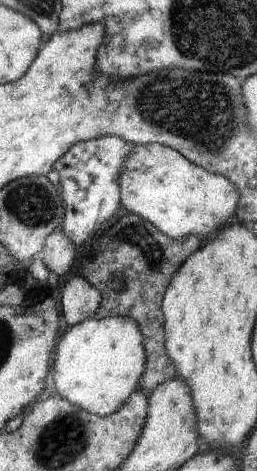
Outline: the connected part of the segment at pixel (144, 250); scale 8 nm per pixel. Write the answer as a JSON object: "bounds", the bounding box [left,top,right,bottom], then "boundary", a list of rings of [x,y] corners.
{"bounds":[79,213,201,394],"boundary":[[[129,213],[117,220],[107,232],[79,247],[81,274],[102,296],[95,318],[129,317],[140,328],[146,354],[146,369],[140,378],[140,389],[147,394],[152,393],[162,382],[177,376],[177,367],[173,366],[164,345],[162,300],[181,263],[185,262],[189,254],[193,254],[193,250],[201,248],[201,240],[195,235],[181,240],[170,239],[150,222]]]}

